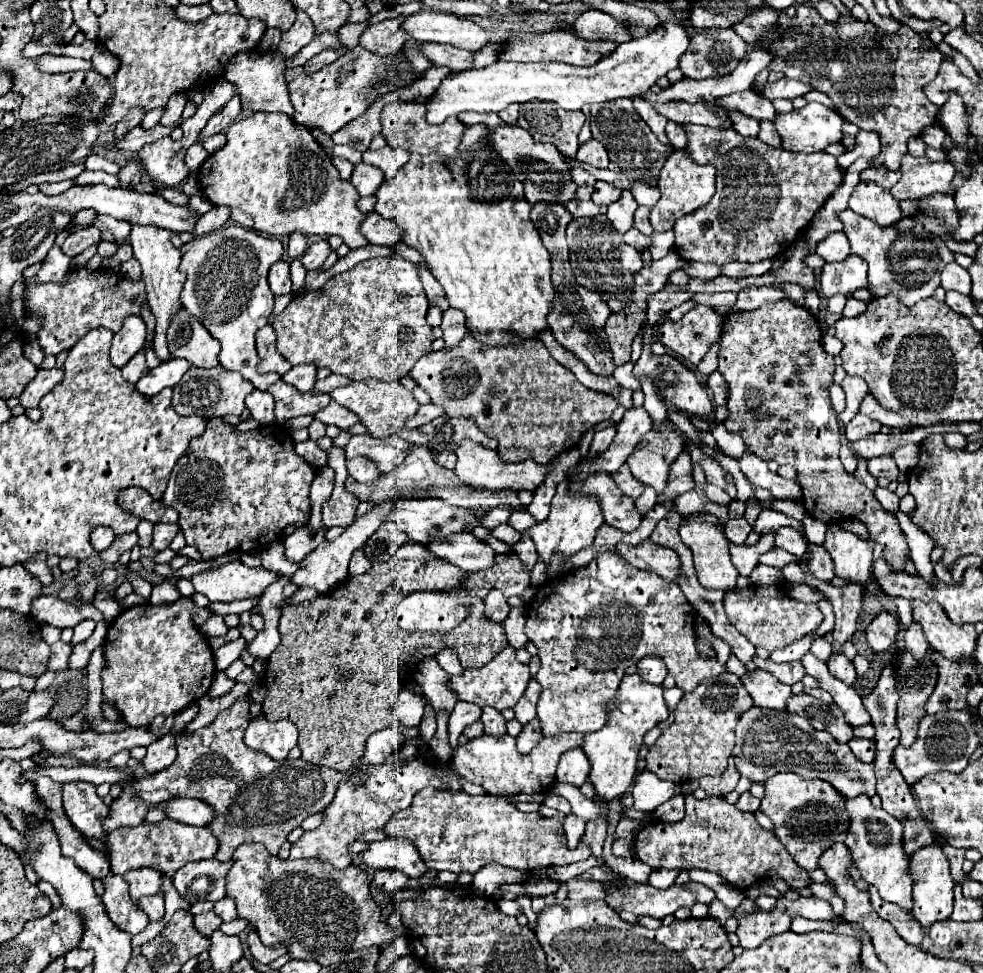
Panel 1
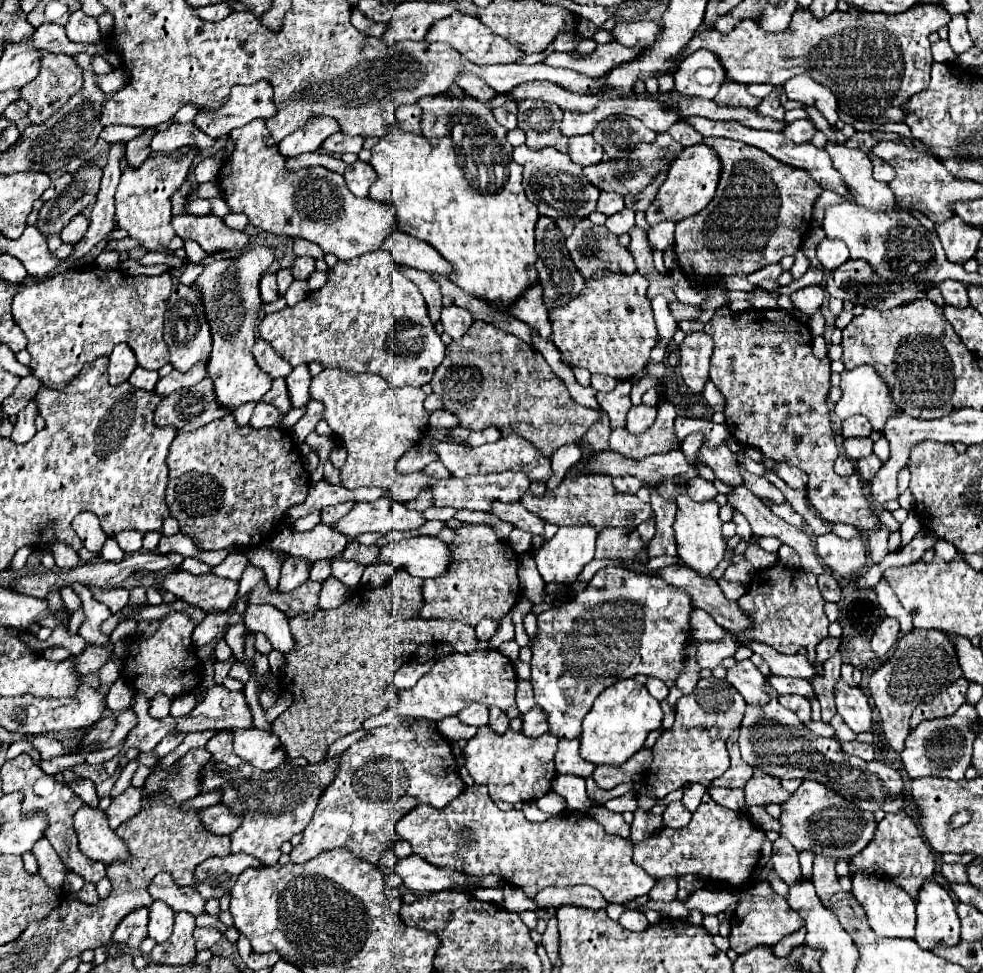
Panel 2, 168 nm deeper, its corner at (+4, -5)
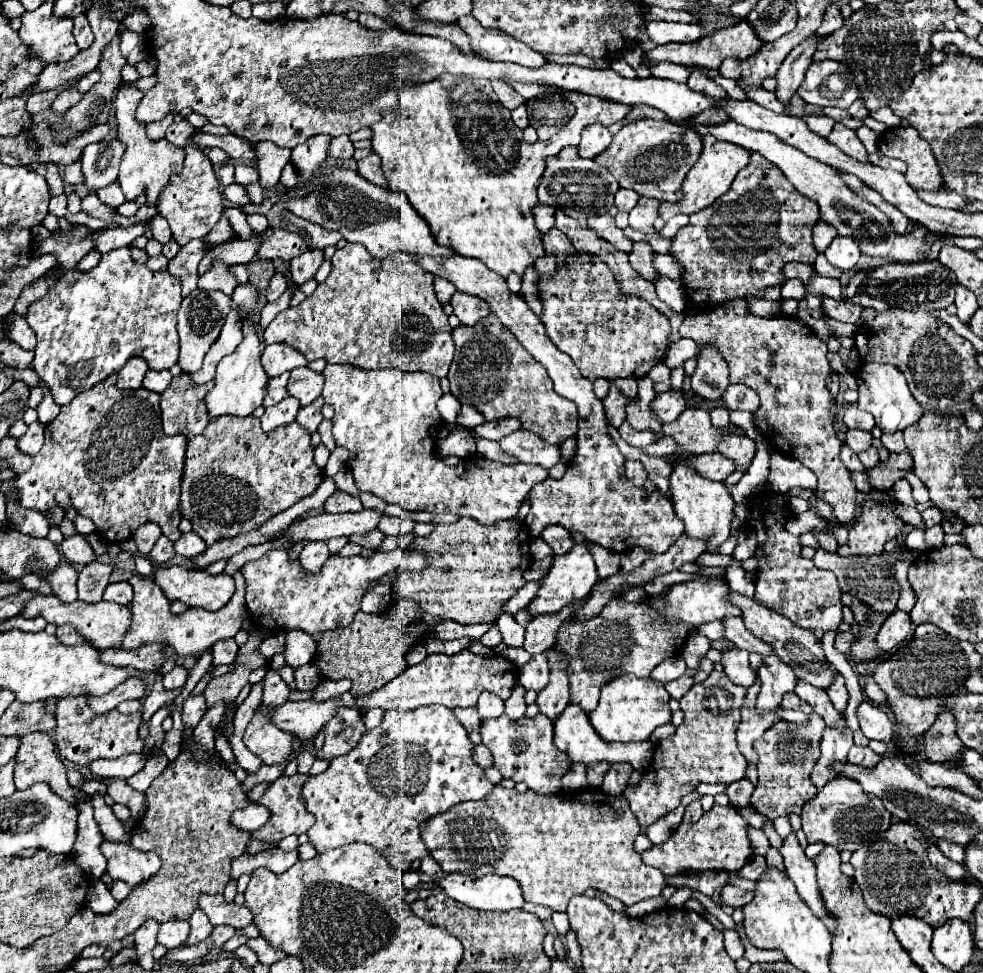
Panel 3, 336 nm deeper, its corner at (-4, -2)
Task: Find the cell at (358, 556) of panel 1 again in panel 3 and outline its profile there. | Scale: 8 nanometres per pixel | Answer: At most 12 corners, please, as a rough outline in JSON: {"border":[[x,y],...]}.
{"border":[[380,530],[364,536],[350,536],[350,542],[378,550],[384,534]]}

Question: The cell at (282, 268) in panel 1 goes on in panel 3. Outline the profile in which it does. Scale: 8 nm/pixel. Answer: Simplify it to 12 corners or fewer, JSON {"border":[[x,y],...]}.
{"border":[[276,272],[266,290],[268,302],[276,300],[288,286],[286,276]]}

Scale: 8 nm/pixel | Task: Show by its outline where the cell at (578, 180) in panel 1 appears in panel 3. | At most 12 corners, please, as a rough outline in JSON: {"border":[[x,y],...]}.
{"border":[[670,120],[626,124],[594,160],[622,188],[676,202],[700,134]]}

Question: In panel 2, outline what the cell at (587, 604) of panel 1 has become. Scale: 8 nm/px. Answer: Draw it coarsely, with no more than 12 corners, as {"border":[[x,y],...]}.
{"border":[[598,571],[538,615],[532,685],[576,739],[620,679],[682,671],[690,595]]}

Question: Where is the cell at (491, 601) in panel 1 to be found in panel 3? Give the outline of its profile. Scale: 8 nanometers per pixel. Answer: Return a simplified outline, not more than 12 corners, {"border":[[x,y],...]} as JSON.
{"border":[[492,624],[490,630],[480,638],[488,648],[502,642],[500,630]]}

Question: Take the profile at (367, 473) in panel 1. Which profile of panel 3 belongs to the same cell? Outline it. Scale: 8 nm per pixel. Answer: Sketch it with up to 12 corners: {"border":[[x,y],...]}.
{"border":[[328,364],[356,486],[404,510],[514,518],[536,464],[432,458],[432,374]]}

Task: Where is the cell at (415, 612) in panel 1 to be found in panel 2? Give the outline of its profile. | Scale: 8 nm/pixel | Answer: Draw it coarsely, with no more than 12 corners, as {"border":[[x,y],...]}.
{"border":[[462,523],[422,619],[476,627],[518,601],[520,555]]}

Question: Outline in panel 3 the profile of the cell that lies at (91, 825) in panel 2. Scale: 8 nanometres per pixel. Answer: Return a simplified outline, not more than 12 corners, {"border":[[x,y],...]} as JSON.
{"border":[[104,838],[100,850],[114,880],[138,886],[156,874],[160,858],[130,842]]}

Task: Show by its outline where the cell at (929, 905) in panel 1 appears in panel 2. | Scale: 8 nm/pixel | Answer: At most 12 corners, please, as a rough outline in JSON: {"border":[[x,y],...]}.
{"border":[[926,881],[916,903],[916,943],[958,945],[948,891]]}

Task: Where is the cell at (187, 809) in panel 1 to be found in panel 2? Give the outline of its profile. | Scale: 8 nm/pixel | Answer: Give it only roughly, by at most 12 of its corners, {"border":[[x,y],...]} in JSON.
{"border":[[222,805],[202,809],[204,827],[230,835],[242,819]]}

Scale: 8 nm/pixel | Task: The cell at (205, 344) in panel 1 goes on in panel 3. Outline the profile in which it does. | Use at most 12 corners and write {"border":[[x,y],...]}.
{"border":[[192,290],[178,310],[184,372],[202,368],[230,296]]}

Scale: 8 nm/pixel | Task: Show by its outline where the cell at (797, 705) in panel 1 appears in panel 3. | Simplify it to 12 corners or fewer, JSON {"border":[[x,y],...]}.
{"border":[[794,692],[782,698],[788,710],[800,710],[804,714],[814,712],[812,706],[802,702]]}

